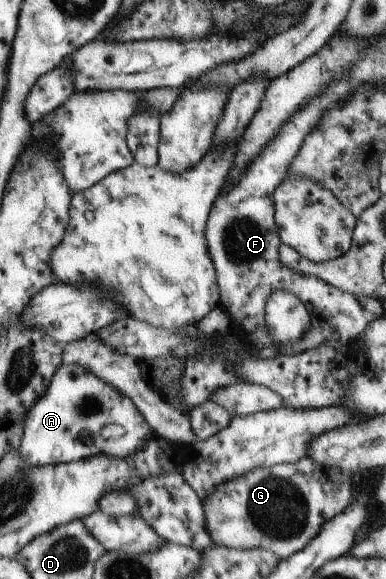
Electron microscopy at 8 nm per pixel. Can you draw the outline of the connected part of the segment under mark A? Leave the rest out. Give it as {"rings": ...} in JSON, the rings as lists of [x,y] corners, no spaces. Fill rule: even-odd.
{"rings":[[[66,365],[54,371],[45,393],[23,416],[17,453],[28,466],[60,464],[94,454],[125,457],[131,455],[132,450],[141,449],[150,432],[148,424],[128,398],[120,396],[112,386],[100,382],[91,372]],[[104,426],[120,426],[124,432],[120,436],[102,438],[100,430]]]}

